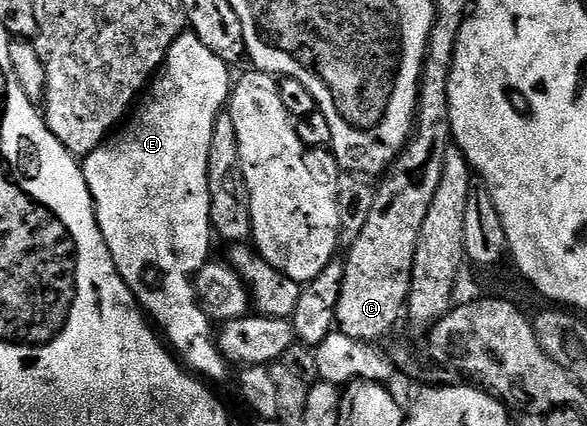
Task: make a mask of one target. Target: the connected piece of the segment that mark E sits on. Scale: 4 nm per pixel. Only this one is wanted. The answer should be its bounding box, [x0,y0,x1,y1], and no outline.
[82,34,234,379]

